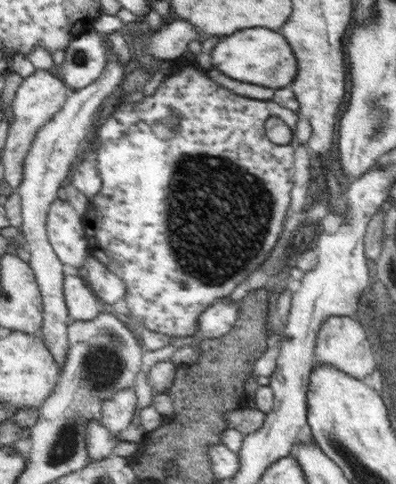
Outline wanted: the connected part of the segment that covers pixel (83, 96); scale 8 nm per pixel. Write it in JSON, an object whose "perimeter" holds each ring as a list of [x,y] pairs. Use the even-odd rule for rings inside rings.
{"perimeter":[[[104,35],[102,40],[106,46],[106,65],[99,78],[82,89],[71,91],[64,106],[37,132],[32,146],[26,154],[26,159],[24,159],[24,165],[22,165],[22,182],[16,189],[21,197],[23,222],[20,231],[26,238],[24,248],[30,253],[30,268],[34,272],[43,301],[43,320],[39,334],[55,359],[59,371],[66,363],[66,355],[68,355],[70,319],[63,292],[63,279],[67,268],[62,265],[54,253],[47,237],[47,213],[50,205],[57,198],[60,185],[67,179],[68,174],[71,174],[72,163],[79,162],[84,157],[86,151],[82,148],[82,143],[86,141],[88,133],[96,125],[96,117],[101,109],[100,105],[106,103],[107,98],[117,89],[129,70],[129,68],[124,68],[124,63],[120,63],[117,59],[117,54],[113,51],[108,37]]]}

